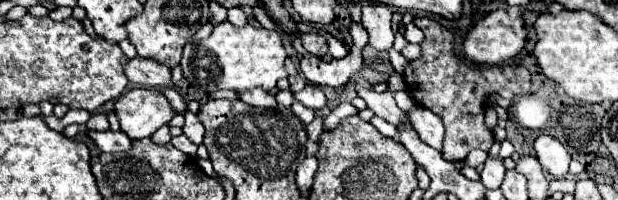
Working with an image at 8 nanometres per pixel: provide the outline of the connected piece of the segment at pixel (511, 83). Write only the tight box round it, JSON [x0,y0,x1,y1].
[404,19,530,161]

